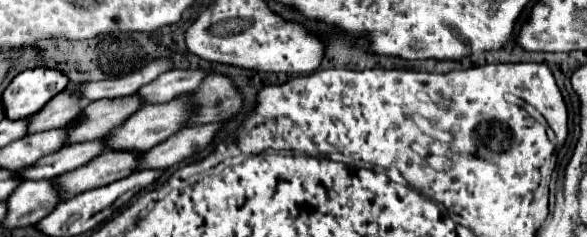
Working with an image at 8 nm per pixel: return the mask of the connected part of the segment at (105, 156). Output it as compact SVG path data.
M107 151L107 153L101 153L101 157L95 157L93 161L89 161L89 165L81 165L81 169L73 169L73 173L63 173L61 177L51 181L57 183L57 193L61 193L59 197L65 197L67 201L77 193L105 187L113 181L129 177L137 167L139 155L141 153Z

